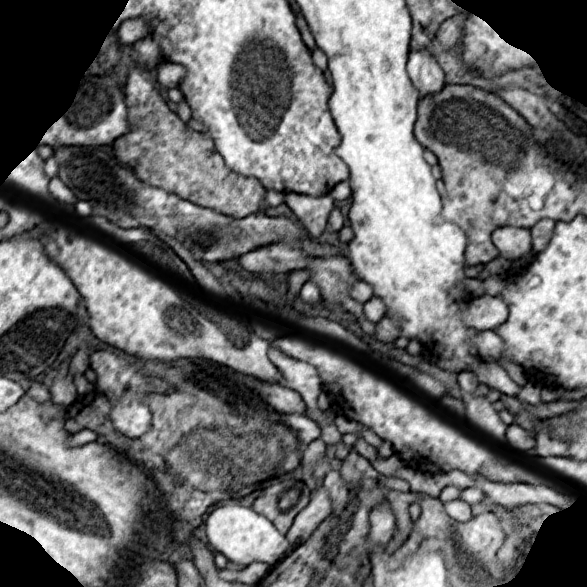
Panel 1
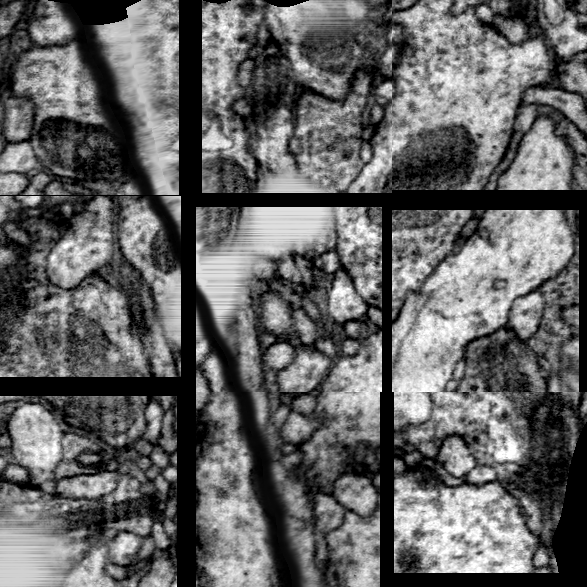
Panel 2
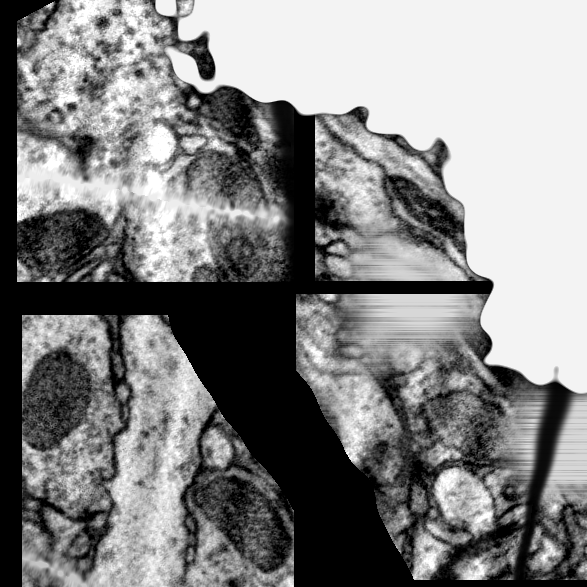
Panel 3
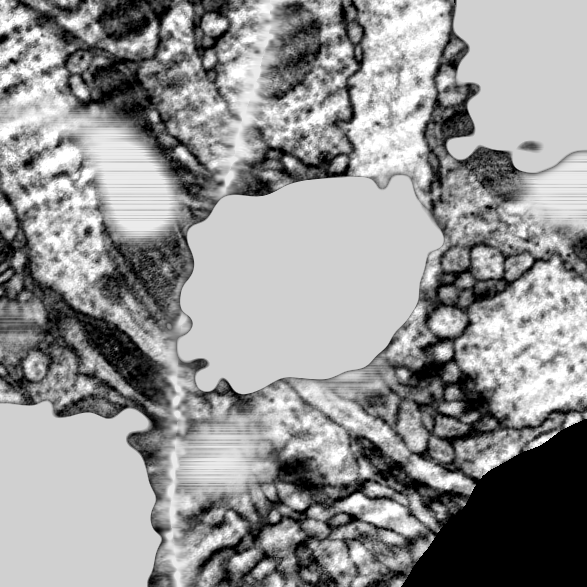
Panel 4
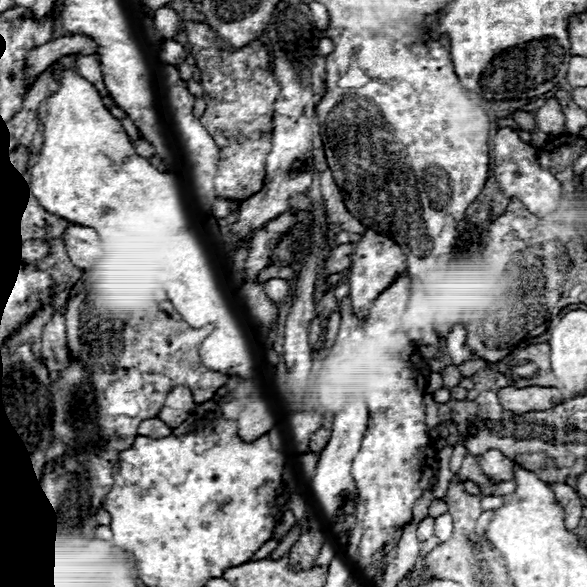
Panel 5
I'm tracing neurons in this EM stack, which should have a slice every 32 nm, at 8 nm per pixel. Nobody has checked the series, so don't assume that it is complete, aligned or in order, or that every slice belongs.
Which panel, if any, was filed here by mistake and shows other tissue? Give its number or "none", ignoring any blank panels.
none

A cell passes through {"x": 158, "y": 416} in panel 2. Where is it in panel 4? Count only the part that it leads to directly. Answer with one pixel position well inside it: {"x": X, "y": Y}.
{"x": 200, "y": 411}

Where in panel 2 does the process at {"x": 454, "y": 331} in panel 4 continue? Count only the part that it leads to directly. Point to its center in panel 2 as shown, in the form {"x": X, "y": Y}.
{"x": 354, "y": 490}

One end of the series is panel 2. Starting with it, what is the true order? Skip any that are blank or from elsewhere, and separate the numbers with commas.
2, 5, 1, 3, 4

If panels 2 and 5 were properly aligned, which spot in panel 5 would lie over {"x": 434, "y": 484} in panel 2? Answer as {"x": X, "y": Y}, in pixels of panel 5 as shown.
{"x": 198, "y": 431}

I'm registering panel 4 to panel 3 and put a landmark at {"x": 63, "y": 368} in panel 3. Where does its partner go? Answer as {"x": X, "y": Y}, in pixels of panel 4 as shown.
{"x": 295, "y": 15}

